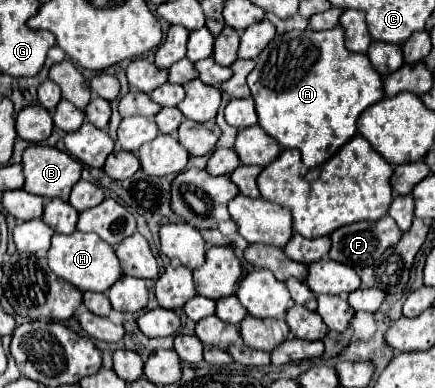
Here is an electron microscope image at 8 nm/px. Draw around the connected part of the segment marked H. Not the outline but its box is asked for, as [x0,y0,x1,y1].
[49,230,121,292]

